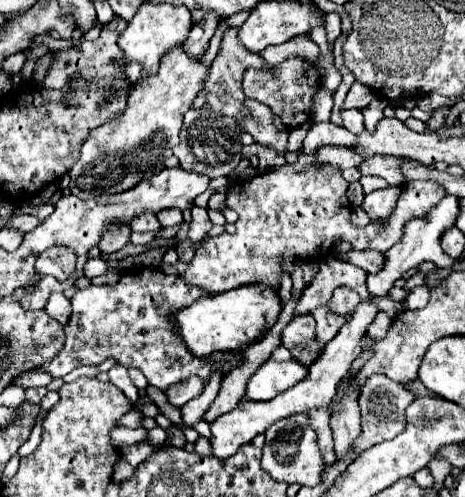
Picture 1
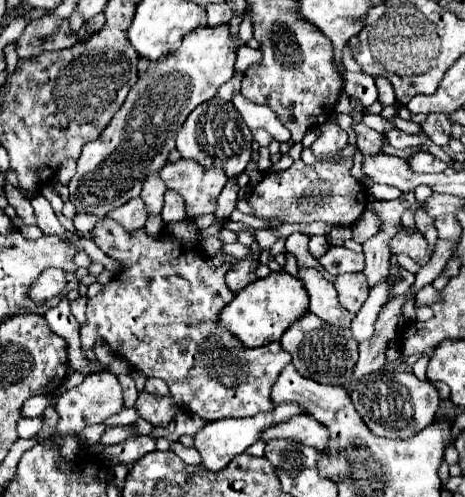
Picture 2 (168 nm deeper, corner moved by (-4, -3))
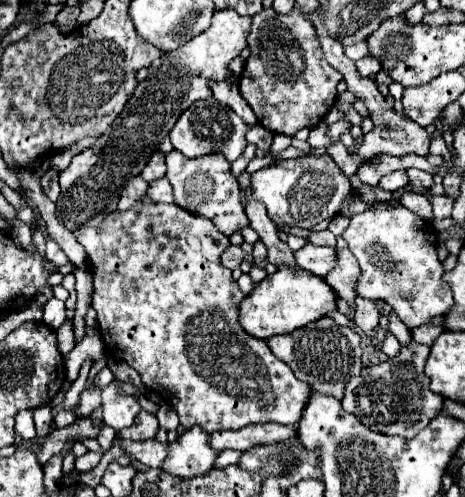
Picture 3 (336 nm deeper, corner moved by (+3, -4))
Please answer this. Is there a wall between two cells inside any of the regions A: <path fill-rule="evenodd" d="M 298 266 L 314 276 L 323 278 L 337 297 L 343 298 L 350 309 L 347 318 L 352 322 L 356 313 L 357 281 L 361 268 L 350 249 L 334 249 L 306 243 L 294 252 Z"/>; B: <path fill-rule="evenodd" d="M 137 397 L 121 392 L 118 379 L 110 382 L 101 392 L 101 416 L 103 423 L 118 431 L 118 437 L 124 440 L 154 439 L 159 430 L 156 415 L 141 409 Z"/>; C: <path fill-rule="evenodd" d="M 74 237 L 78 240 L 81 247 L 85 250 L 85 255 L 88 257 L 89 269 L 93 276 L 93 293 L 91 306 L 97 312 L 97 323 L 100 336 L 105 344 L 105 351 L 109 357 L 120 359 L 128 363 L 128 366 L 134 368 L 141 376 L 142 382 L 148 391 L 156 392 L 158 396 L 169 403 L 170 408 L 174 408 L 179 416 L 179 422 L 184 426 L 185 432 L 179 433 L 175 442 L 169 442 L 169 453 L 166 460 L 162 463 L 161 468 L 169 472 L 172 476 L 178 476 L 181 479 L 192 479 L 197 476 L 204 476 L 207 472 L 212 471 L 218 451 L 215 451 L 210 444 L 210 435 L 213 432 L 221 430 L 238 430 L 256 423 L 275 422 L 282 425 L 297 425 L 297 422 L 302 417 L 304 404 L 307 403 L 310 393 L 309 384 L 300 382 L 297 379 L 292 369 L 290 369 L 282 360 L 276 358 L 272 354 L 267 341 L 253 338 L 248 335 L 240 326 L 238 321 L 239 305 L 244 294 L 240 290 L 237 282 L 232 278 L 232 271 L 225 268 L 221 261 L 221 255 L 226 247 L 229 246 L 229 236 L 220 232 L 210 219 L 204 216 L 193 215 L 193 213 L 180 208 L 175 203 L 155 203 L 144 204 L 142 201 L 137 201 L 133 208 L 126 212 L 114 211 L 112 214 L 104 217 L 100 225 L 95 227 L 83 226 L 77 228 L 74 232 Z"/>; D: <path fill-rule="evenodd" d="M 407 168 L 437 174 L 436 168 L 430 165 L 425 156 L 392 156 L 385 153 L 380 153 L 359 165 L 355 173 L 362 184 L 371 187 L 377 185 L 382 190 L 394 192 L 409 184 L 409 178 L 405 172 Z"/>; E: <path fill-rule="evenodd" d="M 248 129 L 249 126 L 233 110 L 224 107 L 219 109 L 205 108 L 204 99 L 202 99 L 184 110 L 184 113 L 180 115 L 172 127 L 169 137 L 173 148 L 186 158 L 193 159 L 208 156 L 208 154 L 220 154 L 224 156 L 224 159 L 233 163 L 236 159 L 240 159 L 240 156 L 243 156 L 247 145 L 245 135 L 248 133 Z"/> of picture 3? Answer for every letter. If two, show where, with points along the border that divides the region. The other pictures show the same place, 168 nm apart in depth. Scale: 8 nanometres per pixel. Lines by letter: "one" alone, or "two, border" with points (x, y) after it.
A: two, border (337, 250), (336, 265), (325, 278)
B: two, border (140, 408), (133, 421), (118, 431)
C: two, border (185, 429), (199, 424), (210, 433)
D: two, border (404, 171), (397, 169), (387, 173), (379, 180), (377, 185)
E: one

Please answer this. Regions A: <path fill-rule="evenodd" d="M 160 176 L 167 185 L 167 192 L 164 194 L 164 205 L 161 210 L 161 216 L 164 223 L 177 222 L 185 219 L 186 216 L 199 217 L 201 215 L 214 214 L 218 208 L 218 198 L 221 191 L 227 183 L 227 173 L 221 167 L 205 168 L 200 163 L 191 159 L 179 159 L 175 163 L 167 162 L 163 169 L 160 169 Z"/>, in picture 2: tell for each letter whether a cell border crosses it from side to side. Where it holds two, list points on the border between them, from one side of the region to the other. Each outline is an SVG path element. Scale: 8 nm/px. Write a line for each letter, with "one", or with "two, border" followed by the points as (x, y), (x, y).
A: two, border (168, 190), (174, 190), (182, 198), (186, 215)

